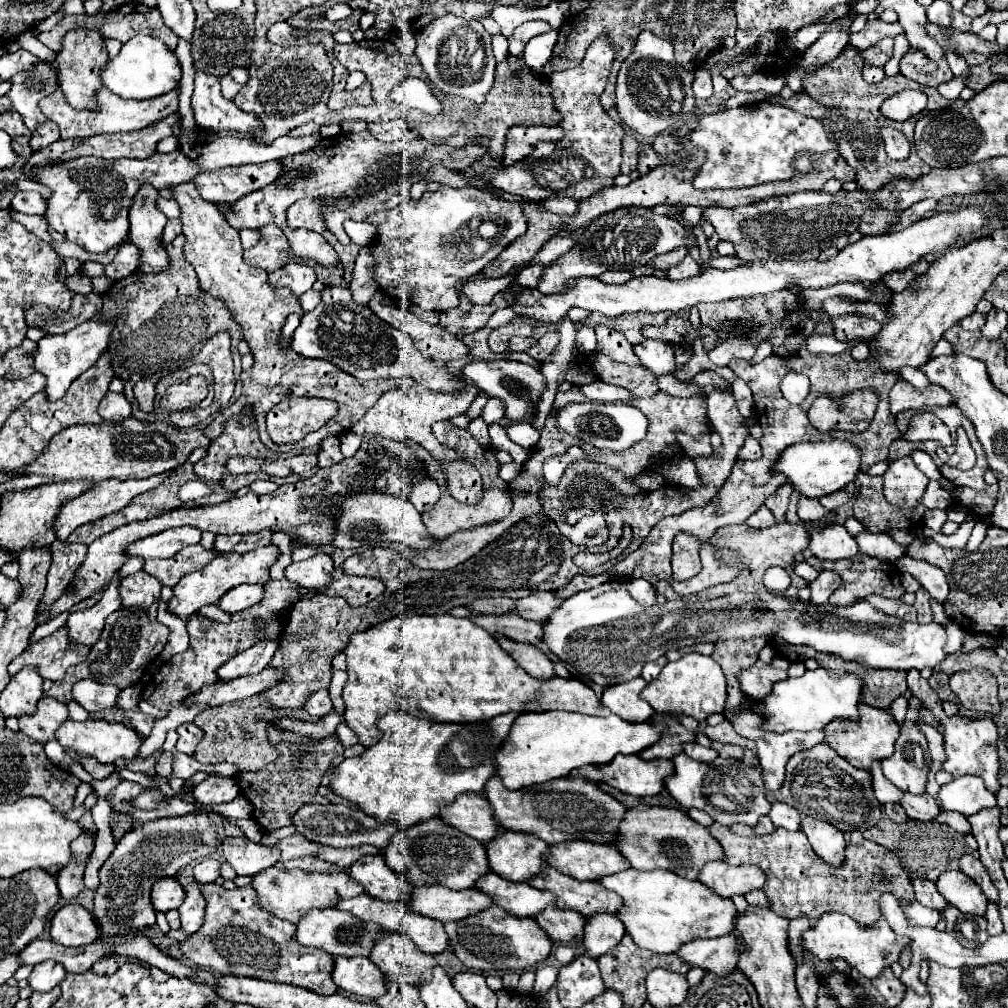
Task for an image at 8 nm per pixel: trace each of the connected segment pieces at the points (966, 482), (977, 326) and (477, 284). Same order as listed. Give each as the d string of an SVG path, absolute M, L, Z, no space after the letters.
M967 424L967 426L965 426L965 430L967 430L969 440L971 440L971 446L973 446L973 450L975 450L975 454L977 454L977 464L975 464L969 472L957 472L955 468L945 466L945 464L937 458L937 454L935 454L935 452L931 452L931 450L929 450L929 456L935 460L935 464L939 466L941 474L943 474L947 480L951 480L955 486L969 486L969 488L973 488L973 490L981 492L981 490L985 490L985 488L987 488L987 484L985 484L985 480L983 480L983 474L989 470L989 464L987 464L987 458L985 458L983 446L981 446L981 442L979 442L979 440L977 440L977 436L975 436L973 426L971 426L971 424Z
M973 312L971 316L963 318L963 320L959 322L959 324L963 326L963 330L971 330L971 332L975 332L975 330L981 330L981 326L985 324L985 314L979 314L979 312Z
M507 274L505 278L483 278L483 280L469 280L465 286L463 286L463 292L469 296L469 300L473 304L487 304L491 302L491 298L501 292L507 284L509 284L509 276Z

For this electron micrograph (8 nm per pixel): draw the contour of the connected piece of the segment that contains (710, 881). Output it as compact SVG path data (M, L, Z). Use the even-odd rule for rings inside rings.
M723 860L705 864L697 878L725 898L735 894L743 896L753 888L761 888L765 882L765 874L757 866L729 866Z

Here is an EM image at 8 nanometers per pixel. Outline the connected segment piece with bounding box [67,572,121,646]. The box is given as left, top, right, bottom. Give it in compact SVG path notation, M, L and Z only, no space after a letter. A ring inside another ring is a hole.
M115 572L115 576L111 578L111 584L105 588L101 600L85 610L77 610L69 614L67 620L67 628L69 628L69 638L77 644L95 644L101 636L105 618L121 608L121 594L117 590L117 586L121 584L121 576L119 572Z

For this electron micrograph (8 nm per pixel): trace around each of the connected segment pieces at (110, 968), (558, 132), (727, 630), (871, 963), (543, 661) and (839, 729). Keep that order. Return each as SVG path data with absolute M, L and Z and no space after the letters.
M101 958L101 962L93 964L93 972L95 974L113 974L115 970L117 970L115 958Z
M513 126L505 138L505 158L503 166L509 166L517 160L523 160L525 156L531 154L535 144L539 140L561 140L563 130L559 126Z
M605 582L599 588L583 590L573 594L567 602L563 602L545 622L545 634L543 642L551 648L551 652L571 664L581 676L587 676L599 686L613 686L621 684L627 680L633 680L641 674L641 668L649 660L657 660L665 656L667 650L679 650L679 648L689 648L699 642L711 642L717 644L719 640L733 640L733 638L757 638L765 636L767 640L783 640L787 644L805 644L811 646L819 652L833 654L843 658L845 662L857 662L867 668L891 668L891 670L923 670L923 668L935 668L939 666L947 654L945 654L945 642L947 642L947 632L941 624L919 624L919 622L905 622L899 620L897 616L889 616L883 610L877 610L869 606L869 602L861 600L851 606L815 606L813 602L803 602L795 600L791 602L783 594L773 594L773 592L737 592L737 594L727 594L719 596L713 600L673 600L673 602L663 602L663 604L653 604L653 606L641 606L639 602L633 602L633 596L625 590L625 584L621 582Z
M831 912L831 914L823 914L819 924L803 934L803 948L813 952L819 960L843 958L865 978L875 978L877 974L881 974L885 966L897 962L899 954L907 946L909 946L909 938L893 934L893 928L889 926L889 922L885 922L885 916L881 916L879 922L875 922L873 926L859 926L853 918Z
M497 634L497 642L501 644L501 648L511 654L517 664L529 672L533 678L553 678L555 672L553 672L553 666L551 666L551 660L535 646L531 644L519 644L519 642L513 642L511 638L501 638L501 634Z
M861 704L859 706L859 720L833 720L829 726L825 726L825 742L841 756L845 758L851 766L861 768L861 770L871 770L873 762L887 758L889 754L893 754L893 746L899 734L899 724L895 722L893 714L881 710L881 708L873 708L869 704Z

